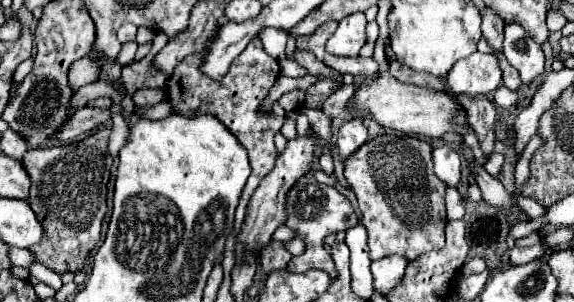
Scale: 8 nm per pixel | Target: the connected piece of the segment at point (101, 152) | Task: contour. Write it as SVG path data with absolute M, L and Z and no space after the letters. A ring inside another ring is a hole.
M106 125L78 143L30 149L22 157L22 165L30 175L28 203L46 231L42 245L38 243L38 247L30 251L38 263L56 273L80 271L88 253L100 243L100 225L106 213L106 183L112 167L112 157L108 153L110 133L112 129Z

